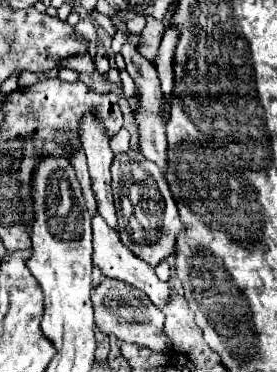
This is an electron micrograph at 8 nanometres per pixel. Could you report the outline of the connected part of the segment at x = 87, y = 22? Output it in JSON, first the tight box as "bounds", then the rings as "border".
{"bounds":[79,16,97,56],"border":[[[91,16],[79,20],[79,34],[85,34],[85,38],[91,42],[89,54],[95,56],[95,52],[97,52],[97,34],[95,34],[95,22],[93,22]]]}

